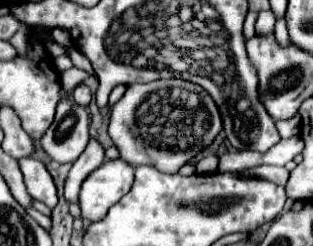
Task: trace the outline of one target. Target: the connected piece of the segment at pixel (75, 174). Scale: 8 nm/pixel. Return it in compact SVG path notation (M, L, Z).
M90 140L86 150L80 154L80 158L72 164L72 168L68 172L68 178L66 178L66 184L64 184L64 198L66 198L68 204L78 202L78 192L80 192L82 182L102 162L104 162L104 148L96 140Z

